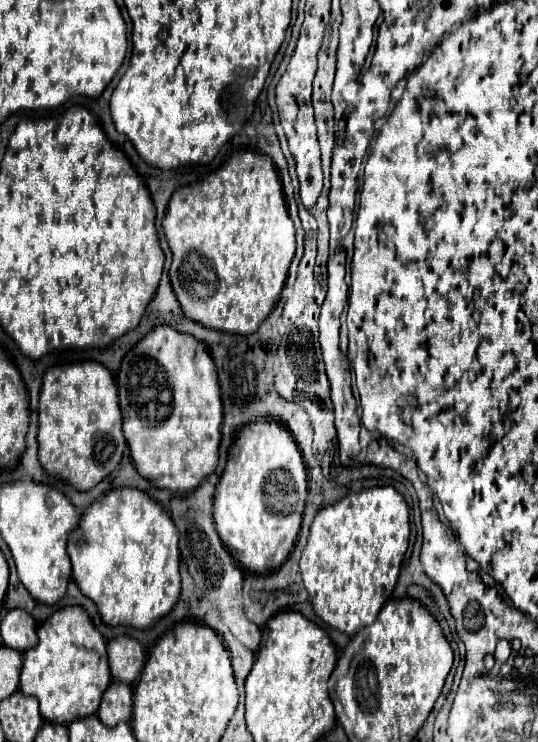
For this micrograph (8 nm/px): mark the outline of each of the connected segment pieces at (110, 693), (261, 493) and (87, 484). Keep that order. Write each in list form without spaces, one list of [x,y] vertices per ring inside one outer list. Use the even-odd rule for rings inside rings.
[[[112,680],[112,684],[102,694],[102,704],[98,708],[98,718],[106,726],[116,726],[132,716],[132,688],[126,682]]]
[[[256,420],[240,428],[216,488],[214,524],[222,544],[242,568],[270,574],[288,558],[300,530],[306,494],[308,468],[290,432],[274,420]]]
[[[78,362],[78,364],[52,366],[46,370],[38,406],[38,444],[40,444],[40,462],[44,470],[64,478],[78,490],[94,488],[120,464],[126,440],[122,434],[116,382],[106,366],[98,362]]]

